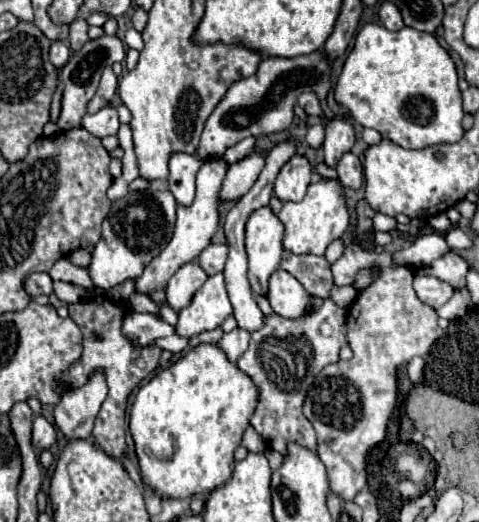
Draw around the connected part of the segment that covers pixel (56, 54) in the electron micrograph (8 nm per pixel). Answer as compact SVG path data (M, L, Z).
M53 42L49 54L51 54L51 64L55 68L61 68L69 60L69 48L65 42Z

